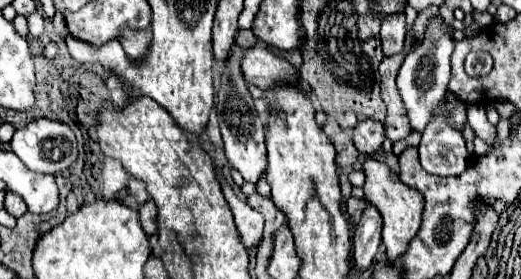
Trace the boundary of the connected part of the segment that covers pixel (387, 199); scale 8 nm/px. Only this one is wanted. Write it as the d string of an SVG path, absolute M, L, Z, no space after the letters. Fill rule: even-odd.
M366 161L364 163L364 175L366 175L366 183L364 183L366 199L382 213L382 219L384 219L382 243L386 245L386 259L388 259L388 263L394 263L406 253L410 241L414 239L414 235L420 229L424 197L422 197L422 193L404 185L400 181L400 177L394 175L394 171L380 161Z

